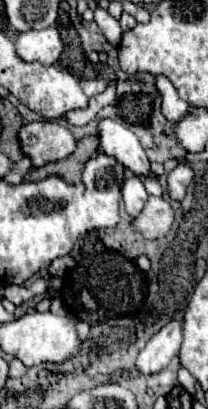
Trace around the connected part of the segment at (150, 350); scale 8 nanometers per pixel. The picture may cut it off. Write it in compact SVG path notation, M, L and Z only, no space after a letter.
M170 321L138 353L136 357L138 371L144 375L162 371L172 361L172 357L178 355L180 345L182 345L182 323Z

